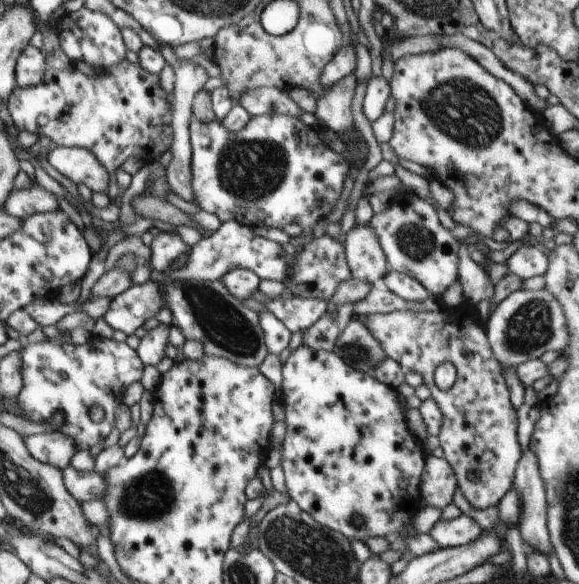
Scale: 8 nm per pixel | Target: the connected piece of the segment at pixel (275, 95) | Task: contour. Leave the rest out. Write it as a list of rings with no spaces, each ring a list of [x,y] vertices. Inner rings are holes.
[[[262,87],[258,92],[247,89],[238,103],[252,116],[278,112],[299,118],[303,113],[302,109],[290,99],[289,92],[277,87]]]

